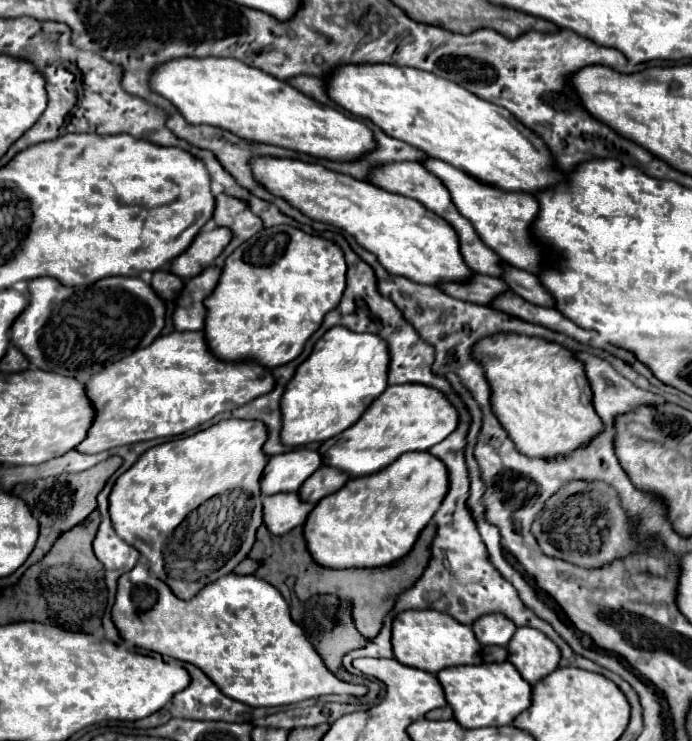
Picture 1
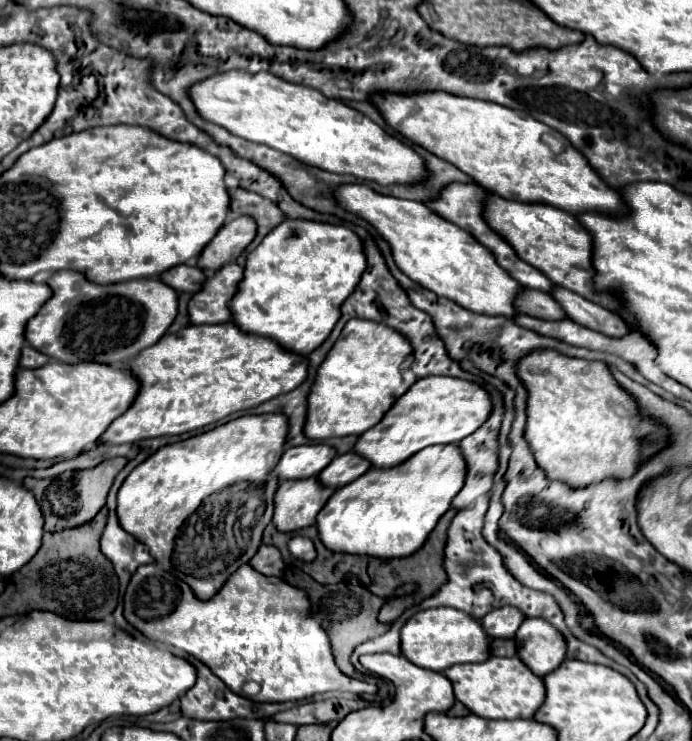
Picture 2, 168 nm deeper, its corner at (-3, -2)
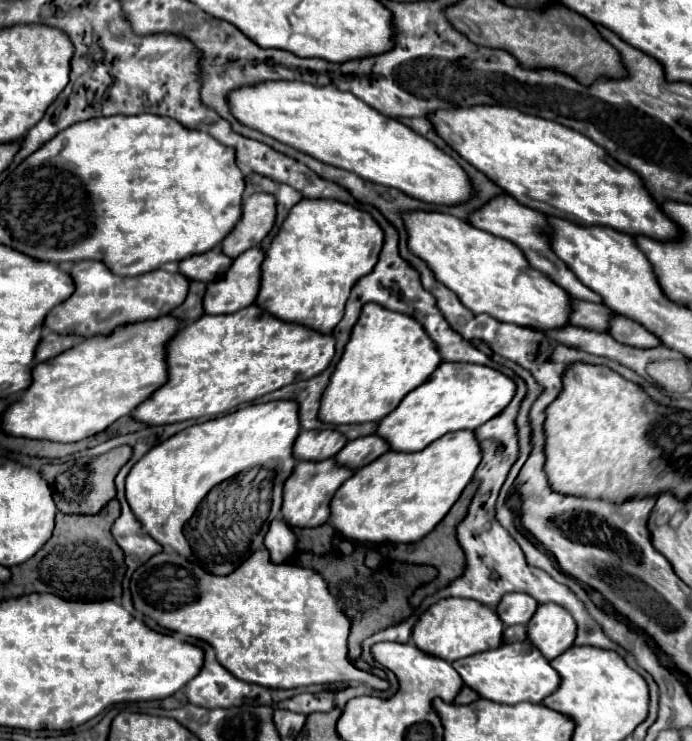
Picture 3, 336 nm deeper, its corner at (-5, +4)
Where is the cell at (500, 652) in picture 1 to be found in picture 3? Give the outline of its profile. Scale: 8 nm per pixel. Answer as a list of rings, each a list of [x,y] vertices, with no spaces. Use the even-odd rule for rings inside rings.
[[[509,626],[503,632],[503,642],[523,642],[527,638],[525,626]]]

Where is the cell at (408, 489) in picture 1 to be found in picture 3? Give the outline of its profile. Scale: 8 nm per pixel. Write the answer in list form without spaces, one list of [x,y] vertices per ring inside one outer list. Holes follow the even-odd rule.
[[[453,432],[453,436],[441,436],[437,444],[429,444],[415,454],[401,452],[385,452],[373,464],[357,470],[333,496],[331,504],[331,526],[345,538],[357,542],[395,542],[395,544],[411,544],[425,538],[451,510],[451,506],[461,496],[463,488],[473,478],[475,468],[481,462],[481,448],[475,440],[473,432]]]

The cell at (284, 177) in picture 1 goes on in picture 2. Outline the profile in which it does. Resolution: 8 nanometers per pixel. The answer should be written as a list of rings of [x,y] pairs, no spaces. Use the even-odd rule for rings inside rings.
[[[359,184],[341,186],[337,190],[337,202],[353,214],[369,220],[391,244],[395,264],[403,270],[403,274],[421,286],[427,286],[427,290],[435,292],[437,296],[451,298],[471,312],[505,316],[509,320],[519,314],[515,308],[515,298],[523,290],[521,284],[497,264],[493,252],[489,252],[463,228],[429,210],[425,204],[383,196],[373,192],[369,186]]]

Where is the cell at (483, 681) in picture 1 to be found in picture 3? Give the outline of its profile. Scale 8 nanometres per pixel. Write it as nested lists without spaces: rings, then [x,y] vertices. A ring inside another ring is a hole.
[[[527,640],[501,644],[495,650],[487,650],[481,654],[455,660],[451,666],[459,672],[465,686],[473,688],[481,698],[487,698],[499,704],[509,704],[509,706],[519,702],[539,704],[559,686],[559,674],[551,668],[549,660],[545,660],[541,652]]]

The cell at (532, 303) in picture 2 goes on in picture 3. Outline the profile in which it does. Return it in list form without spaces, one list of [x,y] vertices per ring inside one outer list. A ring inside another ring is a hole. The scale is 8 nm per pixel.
[[[571,300],[571,314],[569,322],[573,326],[597,330],[597,332],[607,332],[609,326],[609,314],[611,310],[605,304],[593,304],[585,300]]]

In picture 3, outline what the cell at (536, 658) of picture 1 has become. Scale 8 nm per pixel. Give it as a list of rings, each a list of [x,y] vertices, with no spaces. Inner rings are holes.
[[[539,604],[527,624],[527,640],[533,642],[547,660],[561,656],[575,640],[575,620],[557,604]]]

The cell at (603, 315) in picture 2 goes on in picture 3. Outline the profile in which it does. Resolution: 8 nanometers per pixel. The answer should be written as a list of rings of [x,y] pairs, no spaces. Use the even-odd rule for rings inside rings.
[[[613,314],[609,322],[609,336],[619,340],[621,344],[627,346],[637,346],[637,348],[653,348],[661,344],[657,336],[653,336],[647,328],[643,328],[639,322],[633,322],[627,316]]]

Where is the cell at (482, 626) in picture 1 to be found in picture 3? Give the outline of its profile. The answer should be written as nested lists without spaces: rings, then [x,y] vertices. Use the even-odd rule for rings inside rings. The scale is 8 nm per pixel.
[[[511,592],[505,594],[501,598],[501,602],[497,604],[495,612],[501,618],[501,622],[505,626],[515,626],[515,624],[527,624],[531,620],[531,616],[537,610],[537,602],[521,592]]]

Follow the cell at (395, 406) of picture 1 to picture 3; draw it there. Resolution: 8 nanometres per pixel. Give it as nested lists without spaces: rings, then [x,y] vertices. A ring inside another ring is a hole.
[[[447,362],[441,364],[429,380],[411,390],[399,406],[379,422],[375,434],[385,436],[385,440],[389,440],[389,448],[395,452],[419,452],[443,434],[479,428],[501,414],[513,394],[513,380],[489,366]]]

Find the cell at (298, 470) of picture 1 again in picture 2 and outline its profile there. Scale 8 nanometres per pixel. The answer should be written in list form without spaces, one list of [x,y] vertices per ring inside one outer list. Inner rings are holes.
[[[303,444],[287,448],[275,466],[275,474],[283,480],[309,478],[319,474],[333,458],[337,450],[327,444]]]

